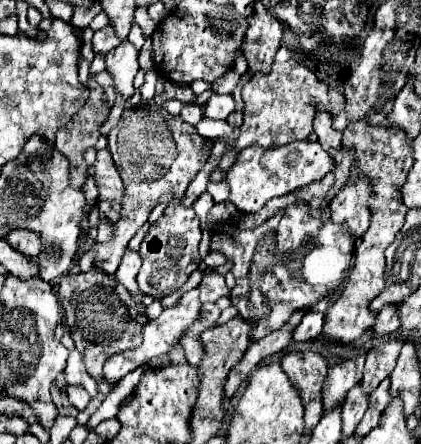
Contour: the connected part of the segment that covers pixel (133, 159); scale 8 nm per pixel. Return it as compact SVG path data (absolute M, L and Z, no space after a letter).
M139 103L123 111L121 121L109 131L109 151L125 183L125 197L121 205L123 217L113 227L115 241L107 245L99 241L93 243L93 247L97 249L97 257L93 261L95 267L103 269L105 273L117 271L129 239L149 219L149 213L157 205L159 197L171 193L175 199L181 199L199 169L207 163L211 147L213 143L209 139L197 137L197 129L193 125L185 123L179 115L171 115L163 107L157 107L153 103Z

